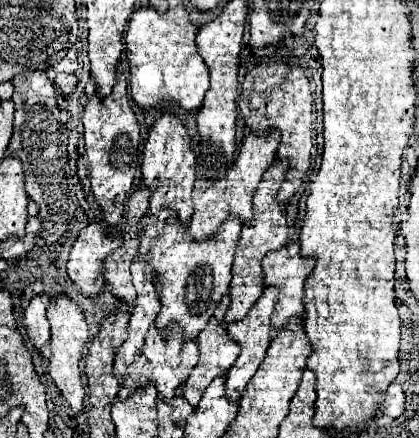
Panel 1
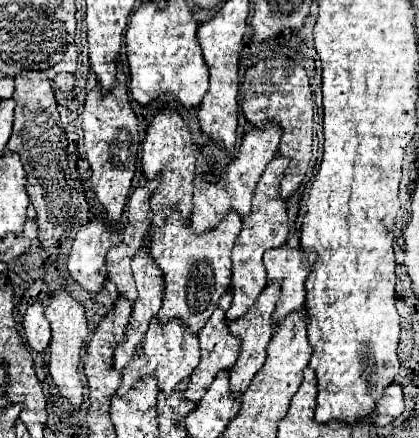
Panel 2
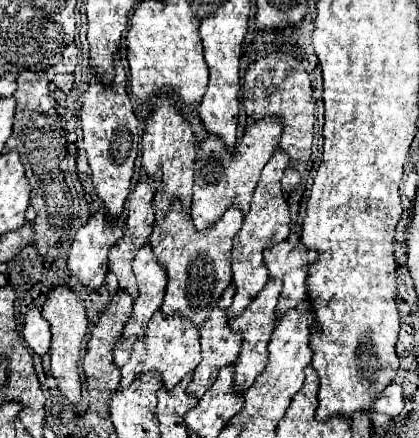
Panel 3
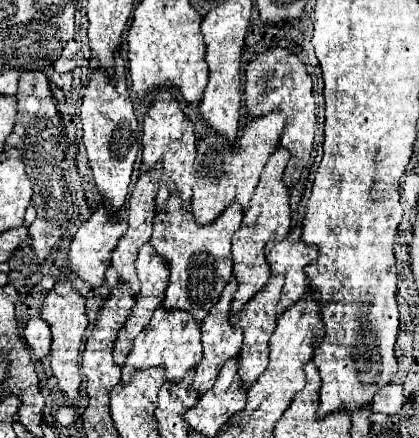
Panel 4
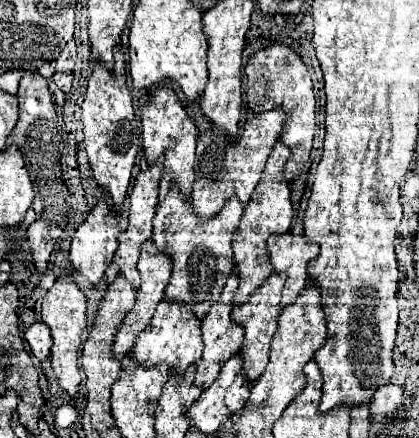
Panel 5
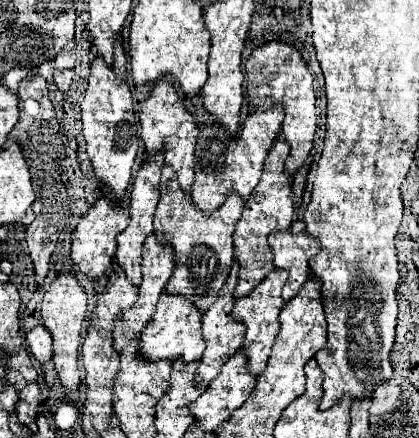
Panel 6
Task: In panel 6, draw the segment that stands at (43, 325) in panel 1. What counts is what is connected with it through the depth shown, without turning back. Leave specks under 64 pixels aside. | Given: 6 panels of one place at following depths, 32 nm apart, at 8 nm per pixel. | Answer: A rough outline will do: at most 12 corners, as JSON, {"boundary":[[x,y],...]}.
{"boundary":[[34,326],[26,334],[30,352],[38,362],[52,358],[48,328]]}

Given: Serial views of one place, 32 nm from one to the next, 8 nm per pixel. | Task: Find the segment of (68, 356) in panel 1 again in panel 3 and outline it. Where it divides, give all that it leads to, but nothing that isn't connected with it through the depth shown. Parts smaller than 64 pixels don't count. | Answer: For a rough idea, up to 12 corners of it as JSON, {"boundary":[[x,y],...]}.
{"boundary":[[68,286],[48,294],[50,370],[62,394],[82,400],[84,304]]}

